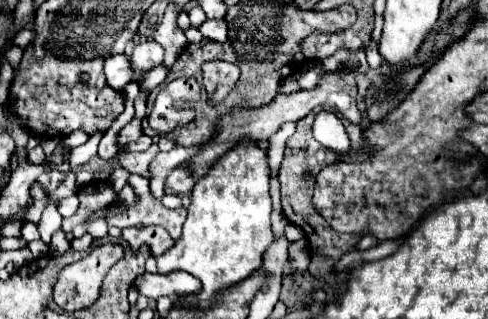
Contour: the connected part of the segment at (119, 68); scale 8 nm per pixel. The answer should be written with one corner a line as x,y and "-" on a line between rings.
118,54
118,56
110,56
106,62
104,62
104,74
106,74
106,84
116,90
116,92
122,92
124,86
130,82
132,78
132,72
130,72
130,66
128,66
128,56
126,54

